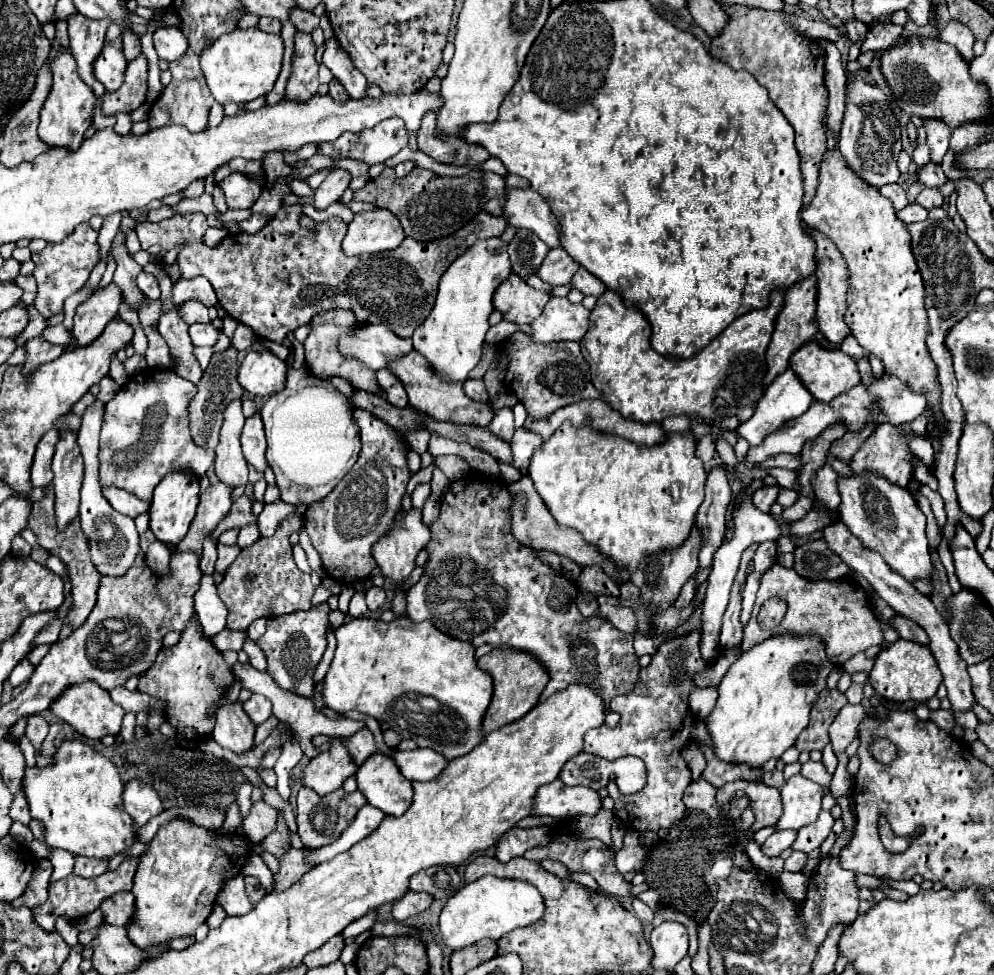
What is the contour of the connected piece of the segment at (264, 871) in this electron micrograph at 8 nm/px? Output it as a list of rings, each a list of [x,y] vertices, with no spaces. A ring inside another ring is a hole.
[[[253,852],[248,856],[241,873],[245,876],[259,878],[261,885],[267,890],[267,894],[274,891],[273,874],[258,854]]]

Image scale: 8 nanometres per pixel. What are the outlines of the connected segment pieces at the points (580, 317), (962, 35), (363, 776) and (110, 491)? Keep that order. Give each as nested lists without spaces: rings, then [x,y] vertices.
[[[550,297],[542,315],[532,321],[532,333],[528,335],[536,343],[552,343],[552,341],[580,341],[588,329],[588,315],[582,305],[570,303],[566,297]]]
[[[950,21],[948,27],[940,33],[940,39],[954,45],[966,63],[970,63],[974,59],[974,51],[972,51],[974,35],[966,25],[962,25],[958,21]]]
[[[374,753],[356,771],[358,789],[372,807],[390,815],[402,815],[412,803],[412,783],[402,777],[390,755]]]
[[[106,487],[102,489],[104,497],[108,499],[108,503],[122,515],[126,517],[132,517],[136,519],[140,513],[148,513],[148,505],[150,501],[140,501],[138,497],[130,495],[128,491],[124,489],[118,489],[118,487]]]

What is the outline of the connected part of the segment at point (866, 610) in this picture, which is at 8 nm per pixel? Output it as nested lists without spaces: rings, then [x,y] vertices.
[[[774,563],[762,577],[760,589],[756,595],[754,611],[750,621],[744,627],[742,637],[742,649],[748,651],[750,647],[762,643],[768,639],[768,633],[762,631],[756,623],[756,615],[762,607],[762,603],[770,597],[780,597],[786,601],[788,611],[784,616],[784,622],[772,635],[820,635],[820,639],[826,645],[826,655],[832,665],[844,665],[850,657],[854,657],[860,651],[866,651],[872,645],[884,645],[884,637],[880,631],[880,625],[868,605],[866,593],[858,585],[858,591],[852,587],[852,583],[840,579],[840,581],[806,581],[804,577],[796,575],[794,569],[786,569],[778,563]]]

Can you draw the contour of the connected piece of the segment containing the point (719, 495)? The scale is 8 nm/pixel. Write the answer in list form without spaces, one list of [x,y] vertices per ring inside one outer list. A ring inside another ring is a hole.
[[[716,465],[708,473],[706,499],[696,513],[698,533],[702,537],[702,547],[698,553],[700,565],[698,565],[696,575],[712,565],[714,551],[722,545],[722,539],[726,533],[726,517],[724,515],[726,515],[730,501],[732,501],[732,493],[730,493],[730,485],[728,485],[728,475],[720,465]]]

